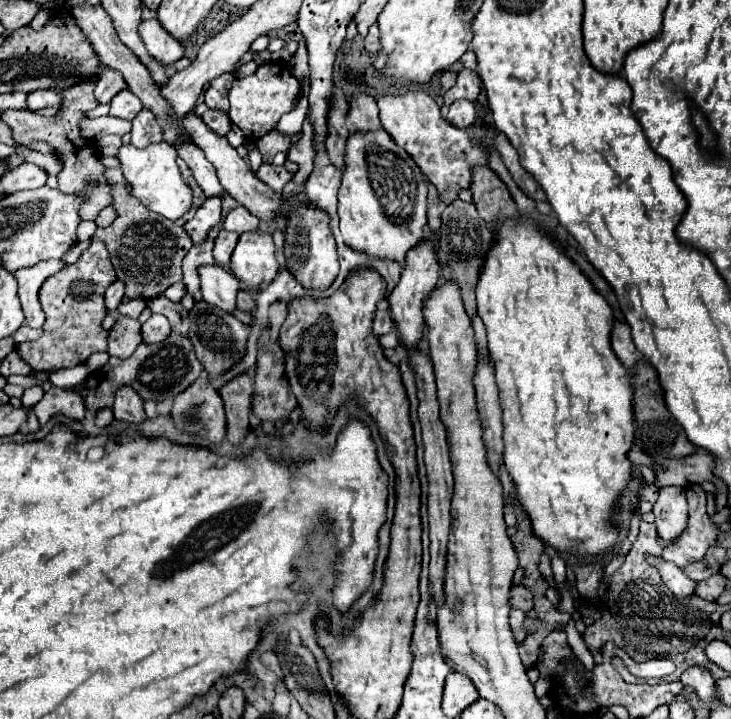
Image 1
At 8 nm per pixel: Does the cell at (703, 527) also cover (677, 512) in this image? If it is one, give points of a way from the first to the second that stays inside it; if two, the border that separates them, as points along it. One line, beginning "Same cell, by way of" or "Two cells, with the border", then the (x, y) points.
Two cells, with the border (672, 542), (673, 540), (676, 540), (680, 535), (682, 535), (683, 530), (685, 530), (685, 528), (687, 527), (688, 502), (686, 499), (686, 489)

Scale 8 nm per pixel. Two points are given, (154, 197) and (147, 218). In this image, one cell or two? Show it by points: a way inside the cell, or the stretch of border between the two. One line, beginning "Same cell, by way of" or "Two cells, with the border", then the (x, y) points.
Two cells, with the border (128, 190), (149, 210), (168, 218), (170, 221), (176, 220)

